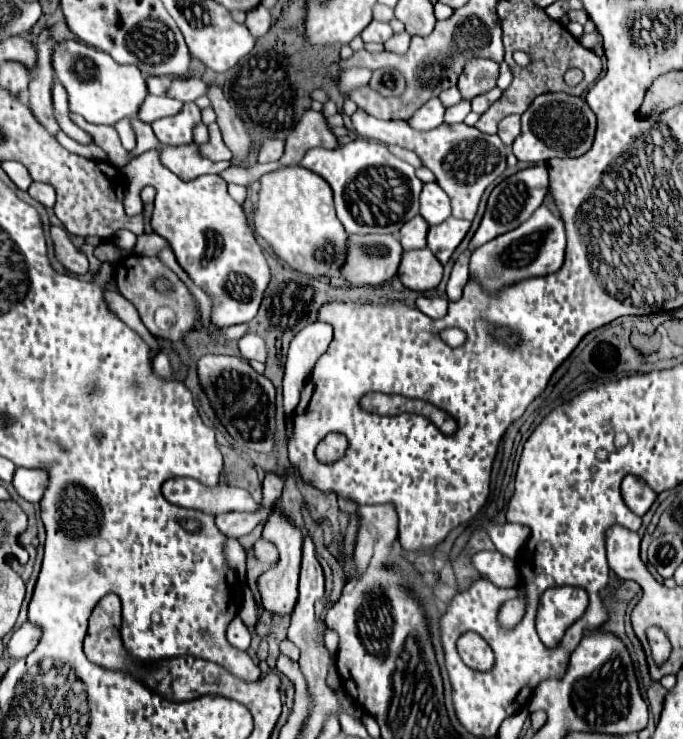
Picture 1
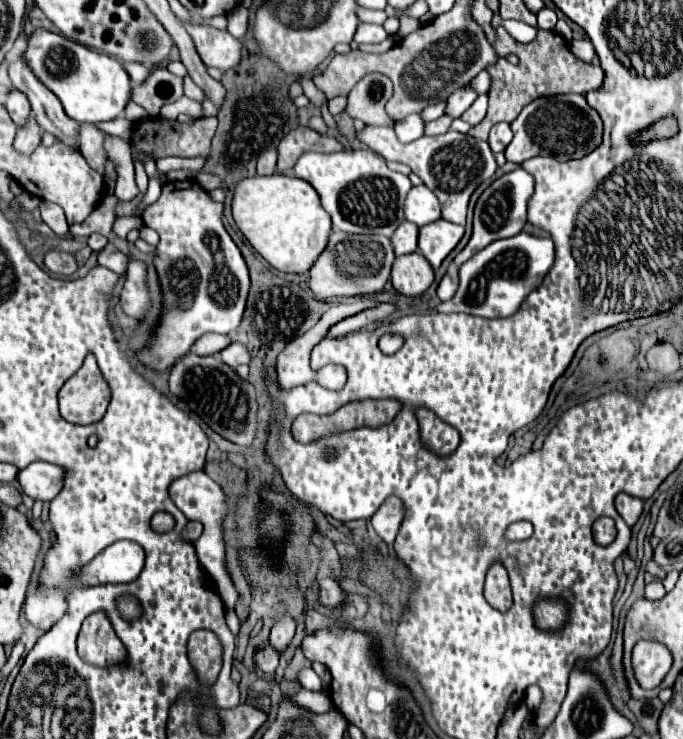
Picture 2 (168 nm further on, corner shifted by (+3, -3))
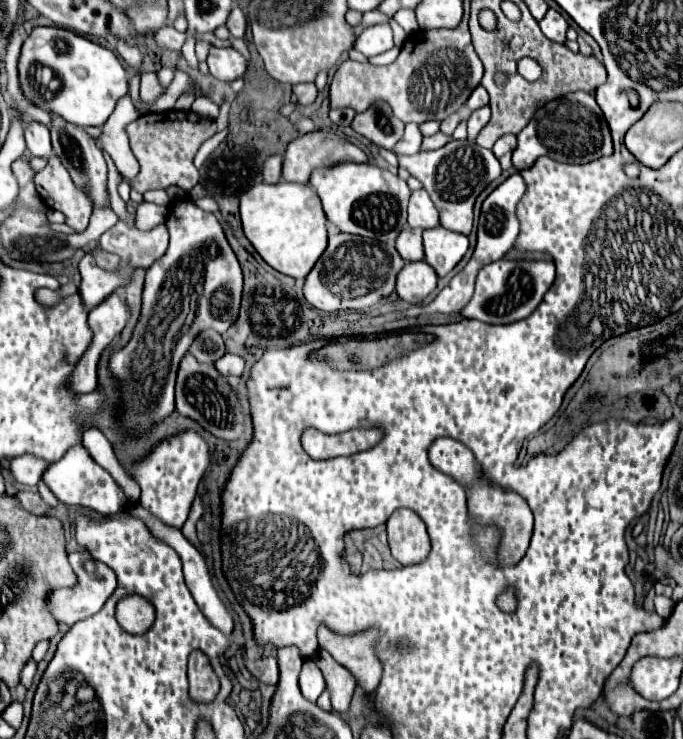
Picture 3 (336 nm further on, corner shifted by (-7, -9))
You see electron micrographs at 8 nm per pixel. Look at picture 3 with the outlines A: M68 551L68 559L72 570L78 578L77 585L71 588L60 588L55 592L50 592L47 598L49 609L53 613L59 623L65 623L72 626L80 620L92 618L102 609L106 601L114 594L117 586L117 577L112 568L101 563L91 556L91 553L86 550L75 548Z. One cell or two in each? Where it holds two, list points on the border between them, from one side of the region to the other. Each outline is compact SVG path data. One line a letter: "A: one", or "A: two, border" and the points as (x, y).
A: one

